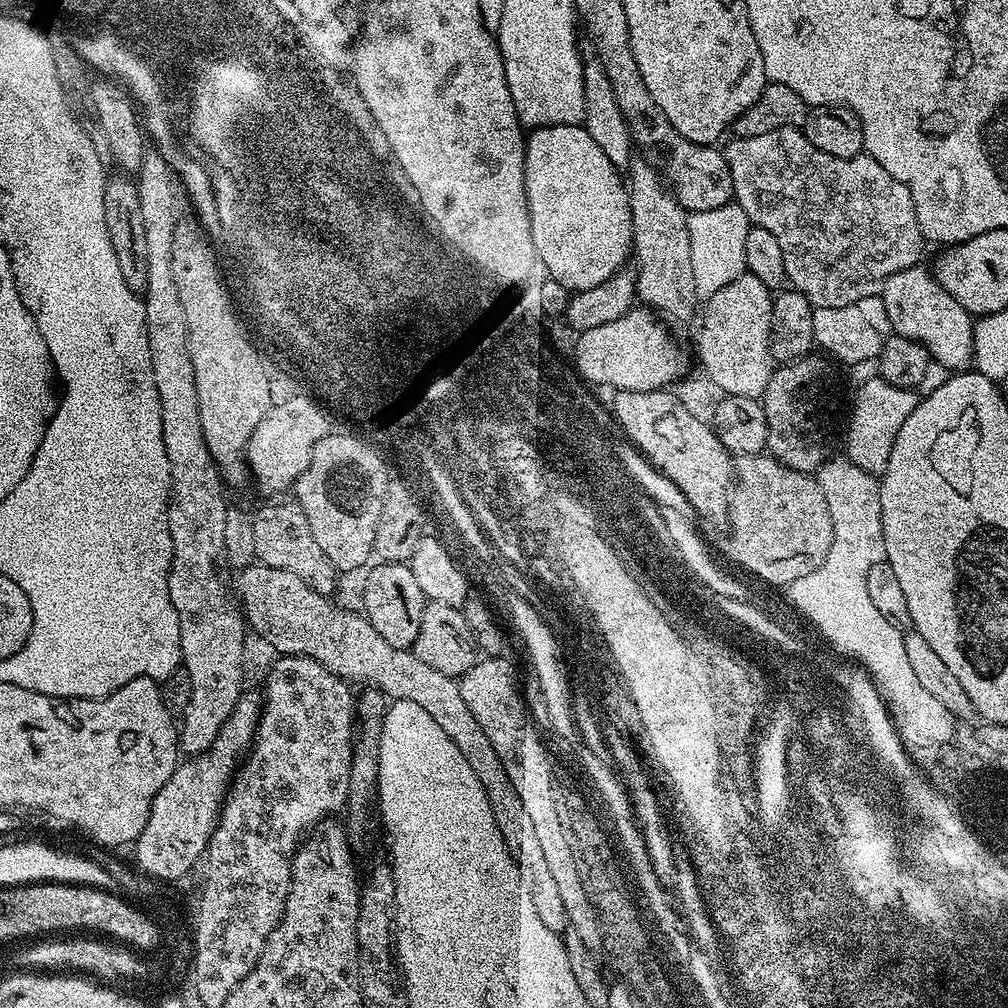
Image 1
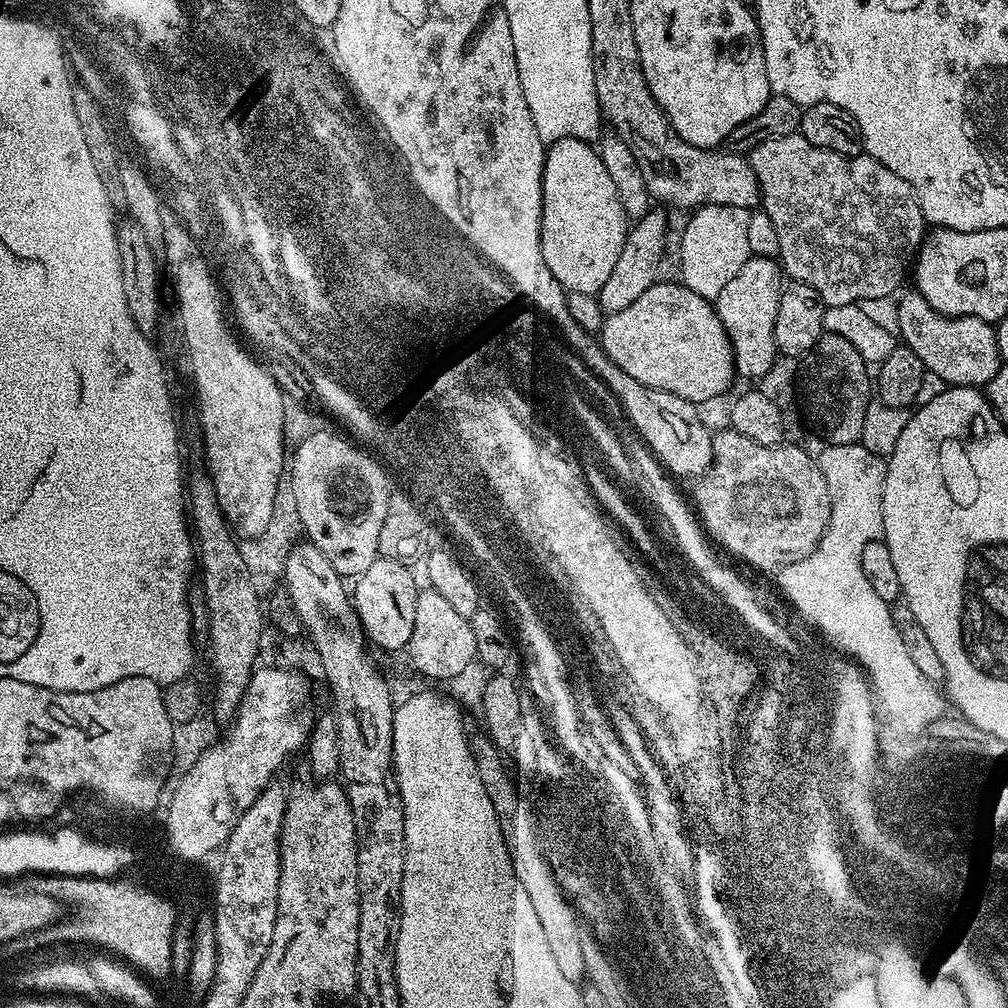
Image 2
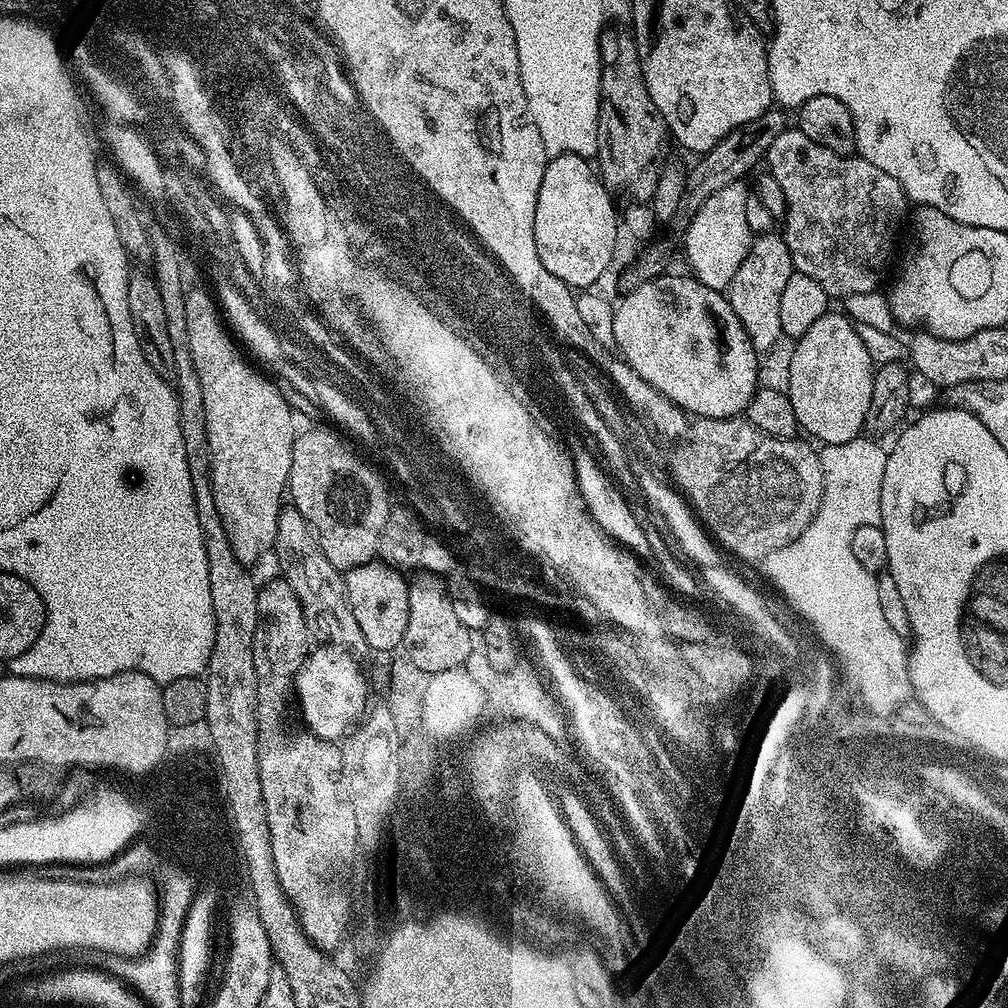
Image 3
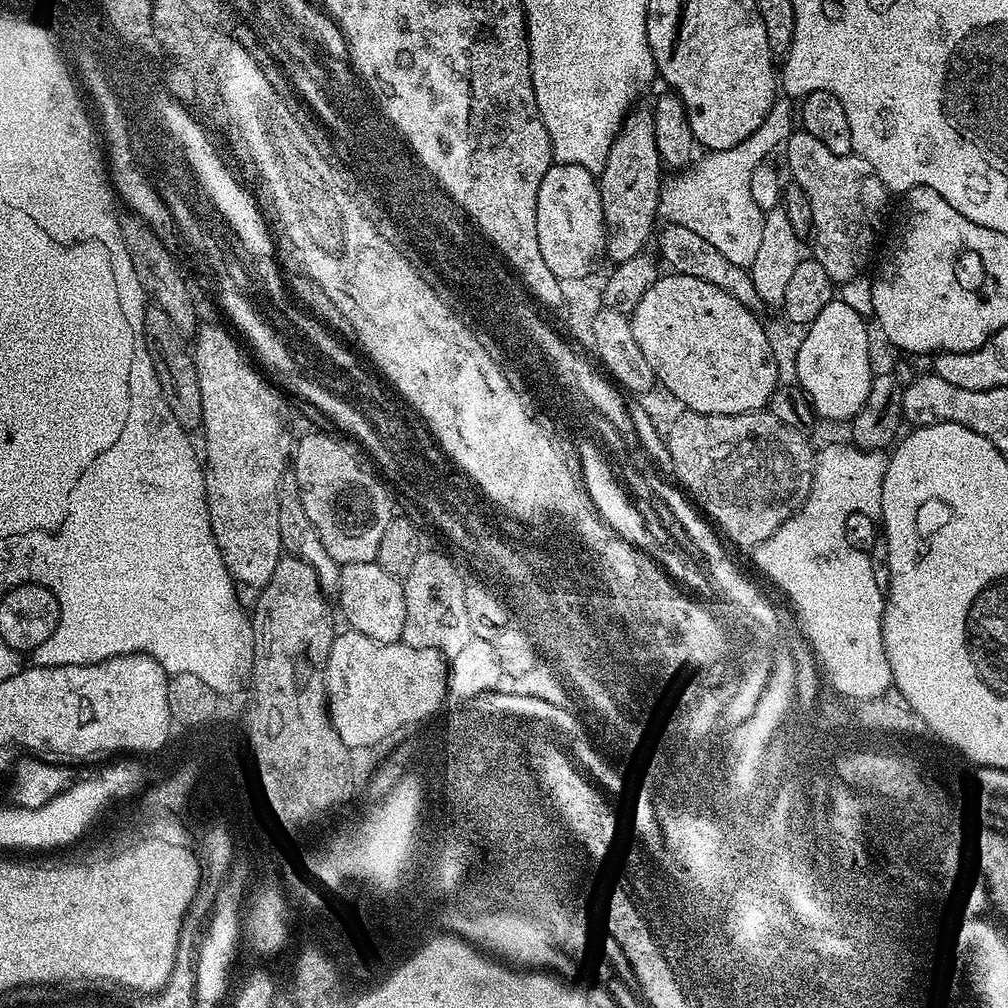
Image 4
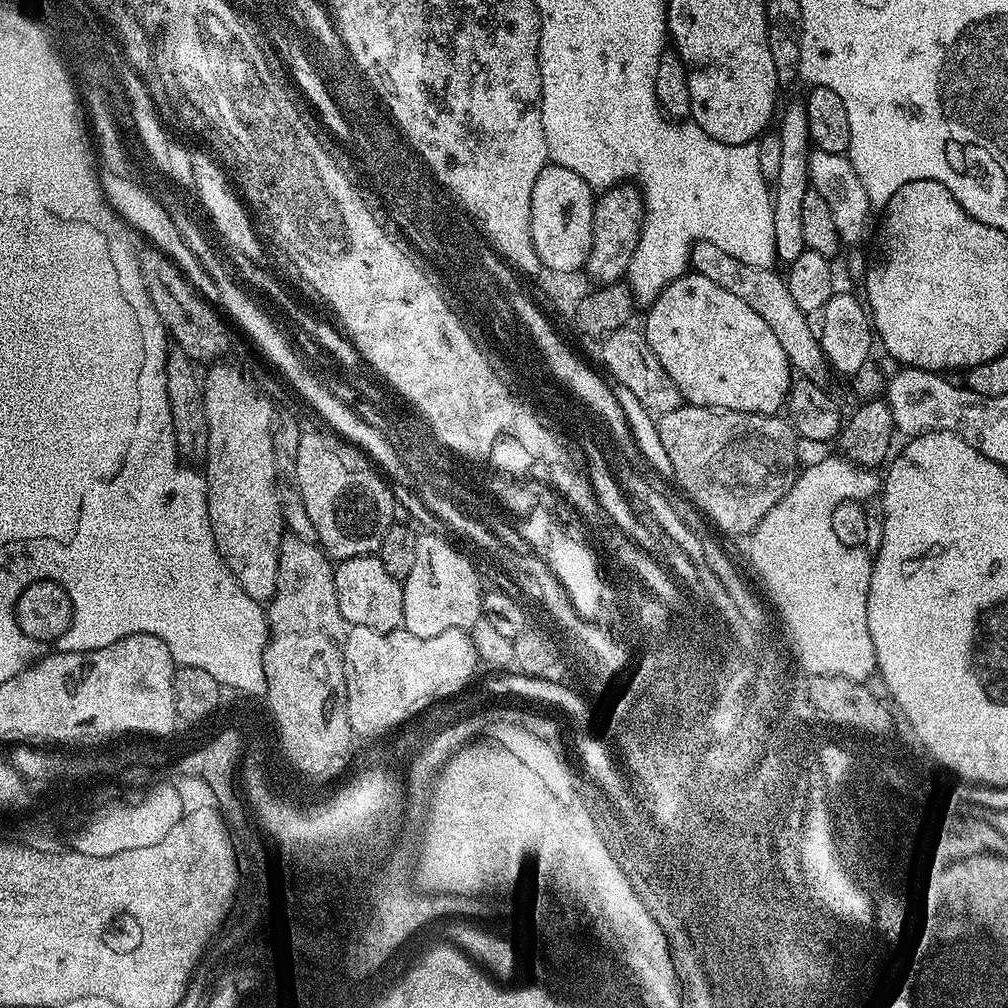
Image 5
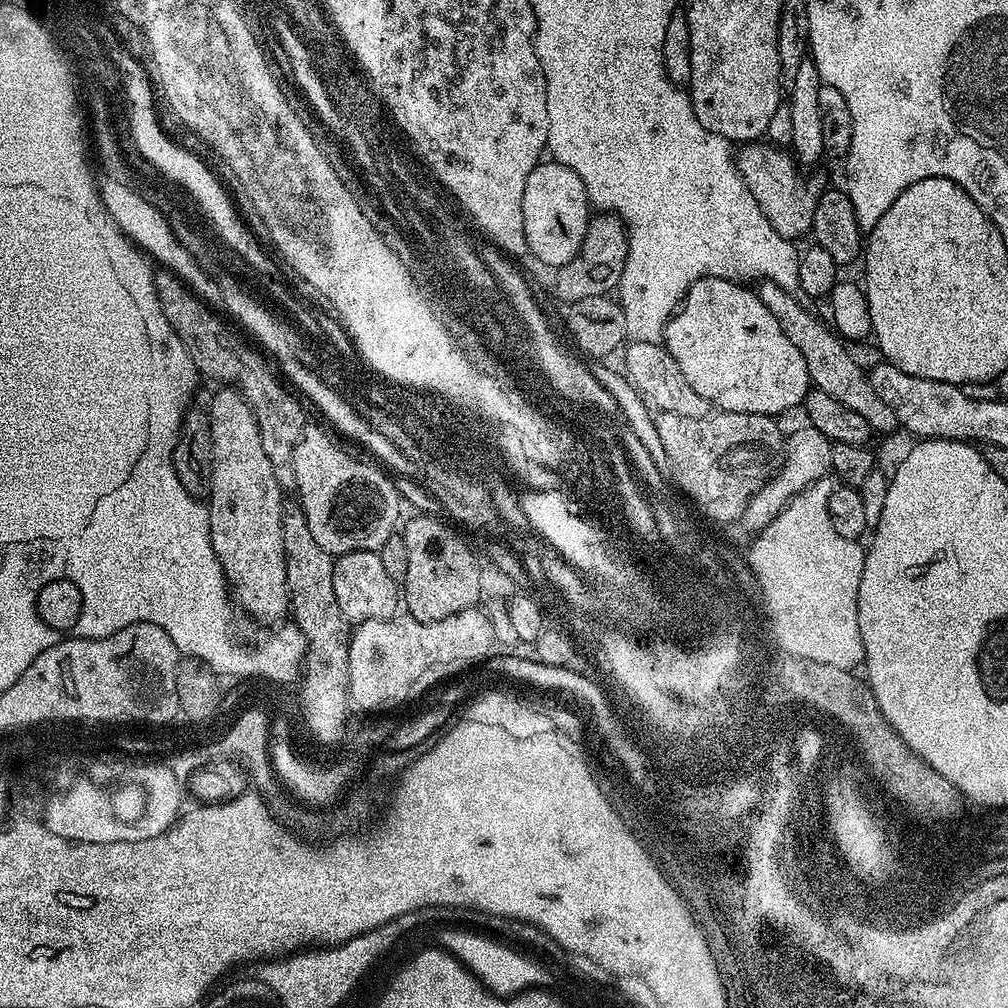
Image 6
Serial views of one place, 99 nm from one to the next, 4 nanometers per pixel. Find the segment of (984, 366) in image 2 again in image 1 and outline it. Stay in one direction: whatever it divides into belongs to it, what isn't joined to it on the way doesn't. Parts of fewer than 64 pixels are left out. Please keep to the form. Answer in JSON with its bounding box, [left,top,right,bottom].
[882,266,976,374]

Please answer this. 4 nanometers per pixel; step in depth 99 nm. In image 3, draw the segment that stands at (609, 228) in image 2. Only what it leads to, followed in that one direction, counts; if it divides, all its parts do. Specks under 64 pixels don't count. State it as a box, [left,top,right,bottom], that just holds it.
[534,154,622,290]

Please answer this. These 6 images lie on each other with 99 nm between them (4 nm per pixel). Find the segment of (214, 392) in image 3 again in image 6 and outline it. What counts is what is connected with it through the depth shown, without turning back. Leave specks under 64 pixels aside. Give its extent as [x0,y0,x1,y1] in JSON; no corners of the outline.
[206,386,290,622]

